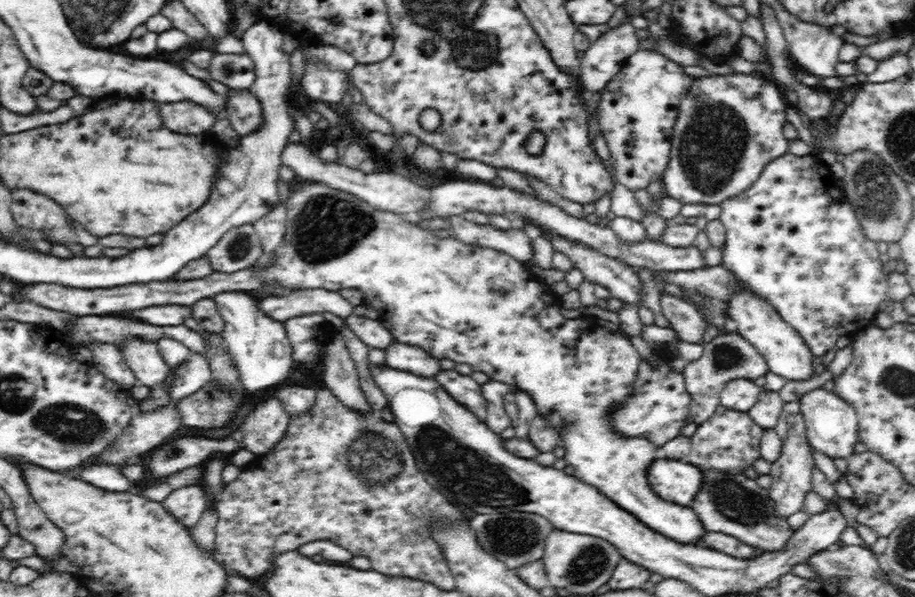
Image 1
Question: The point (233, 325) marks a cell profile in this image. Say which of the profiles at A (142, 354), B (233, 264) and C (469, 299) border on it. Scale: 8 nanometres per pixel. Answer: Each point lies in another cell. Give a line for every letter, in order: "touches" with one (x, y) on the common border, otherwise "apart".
A: apart
B: apart
C: touches (230, 291)

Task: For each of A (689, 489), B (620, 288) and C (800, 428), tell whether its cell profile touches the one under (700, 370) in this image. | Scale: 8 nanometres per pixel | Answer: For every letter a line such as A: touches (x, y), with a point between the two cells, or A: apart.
A: apart
B: apart
C: apart

